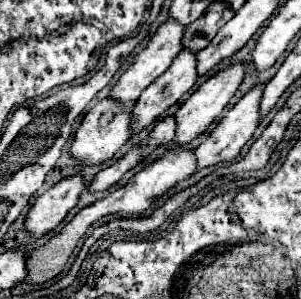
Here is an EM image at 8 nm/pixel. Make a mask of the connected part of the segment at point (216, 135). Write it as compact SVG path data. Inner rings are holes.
M256 84L250 88L248 94L244 94L220 120L220 124L210 132L210 138L206 138L198 148L196 148L196 156L198 156L198 168L206 168L206 166L214 166L218 162L232 162L238 158L242 146L252 138L252 134L256 132L258 124L260 124L260 94L264 92L266 84Z

